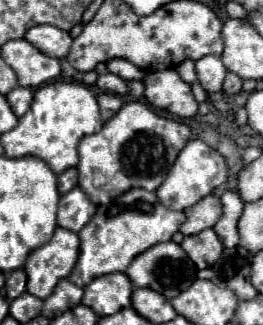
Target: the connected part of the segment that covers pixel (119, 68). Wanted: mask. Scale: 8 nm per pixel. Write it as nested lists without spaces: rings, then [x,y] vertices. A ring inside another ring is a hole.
[[[114,58],[114,60],[108,60],[108,70],[116,76],[122,76],[124,80],[144,80],[146,72],[140,70],[138,66],[134,66],[132,62],[128,60],[122,60],[122,58]]]

